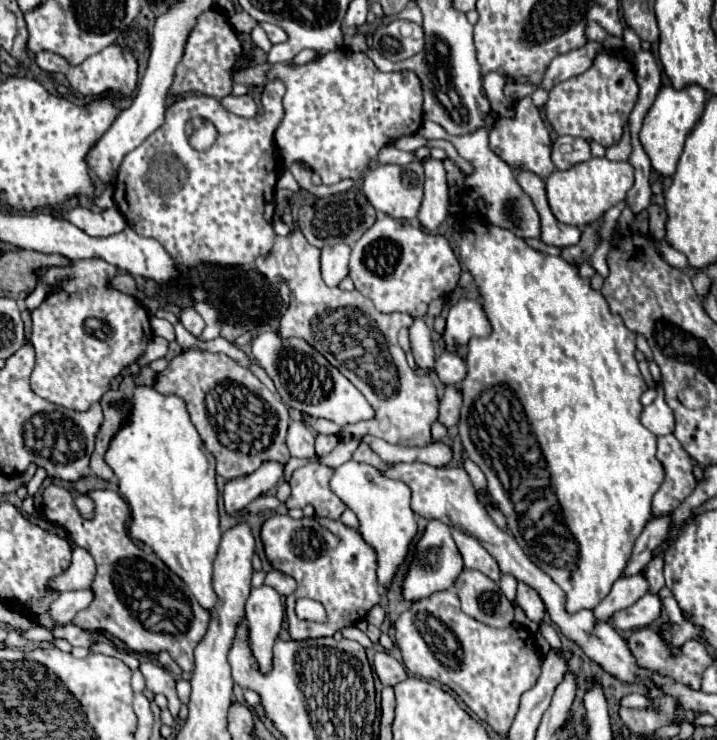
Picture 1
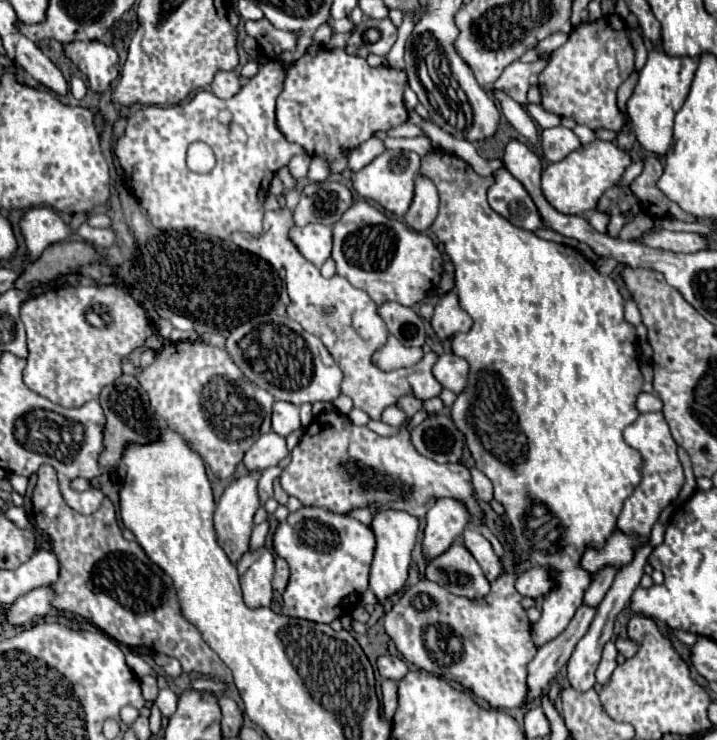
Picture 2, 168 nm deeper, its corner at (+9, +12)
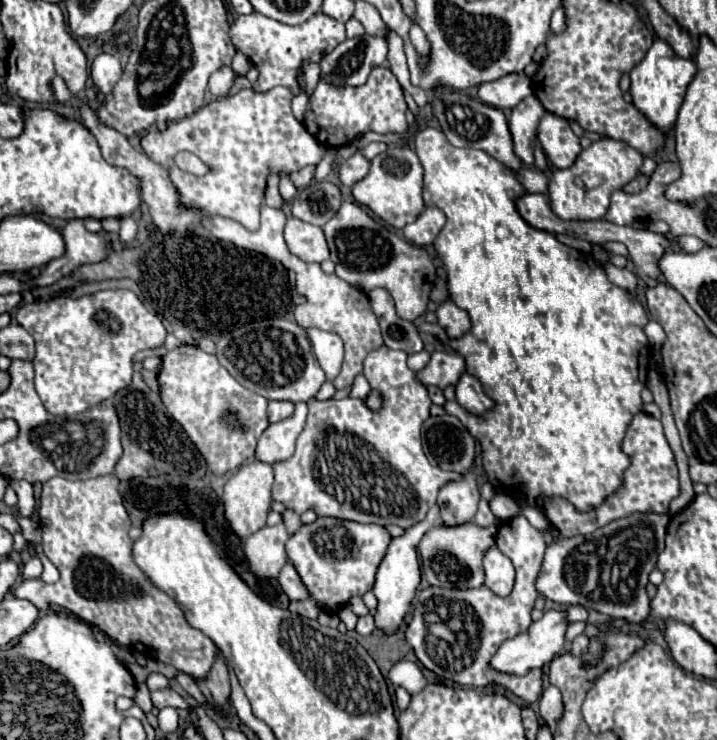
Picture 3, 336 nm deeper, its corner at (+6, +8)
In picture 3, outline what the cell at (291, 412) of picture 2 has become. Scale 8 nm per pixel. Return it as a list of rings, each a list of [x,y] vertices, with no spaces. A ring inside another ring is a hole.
[[[271,400],[269,402],[269,408],[267,408],[267,414],[269,414],[269,422],[279,422],[279,420],[285,420],[293,414],[293,402],[287,402],[287,400]]]

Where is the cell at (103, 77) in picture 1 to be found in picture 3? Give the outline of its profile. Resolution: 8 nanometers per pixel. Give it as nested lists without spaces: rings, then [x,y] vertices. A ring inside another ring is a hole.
[[[101,54],[91,66],[91,78],[101,94],[109,94],[121,78],[121,64],[111,54]]]

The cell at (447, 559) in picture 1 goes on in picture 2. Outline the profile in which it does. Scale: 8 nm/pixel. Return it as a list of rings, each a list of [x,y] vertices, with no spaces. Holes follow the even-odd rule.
[[[440,498],[426,514],[426,530],[422,540],[422,552],[426,562],[444,554],[462,530],[468,526],[468,512],[462,502]]]

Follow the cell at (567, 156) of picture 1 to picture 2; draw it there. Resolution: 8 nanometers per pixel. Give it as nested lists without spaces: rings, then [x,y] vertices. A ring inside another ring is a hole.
[[[556,126],[556,128],[548,128],[542,132],[544,158],[550,162],[564,160],[570,152],[574,152],[580,146],[582,144],[580,144],[578,136],[566,126]]]

